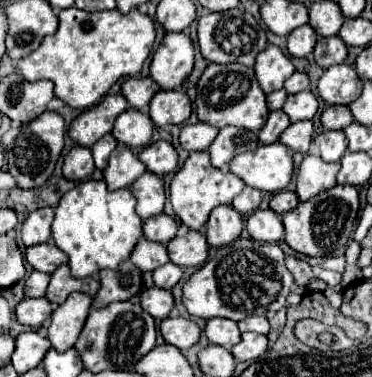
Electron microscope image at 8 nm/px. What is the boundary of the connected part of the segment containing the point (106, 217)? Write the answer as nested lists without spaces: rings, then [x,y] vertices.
[[[83,181],[67,191],[57,209],[53,221],[55,245],[67,253],[71,275],[75,279],[95,277],[101,269],[117,269],[137,245],[143,221],[135,213],[135,195],[129,189],[109,191],[105,181]]]

